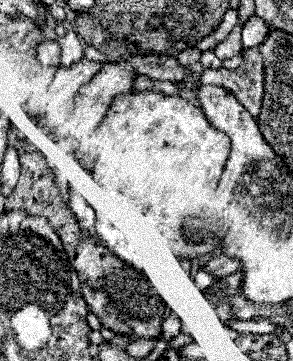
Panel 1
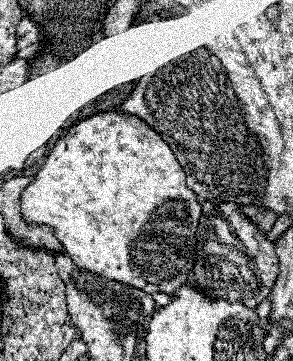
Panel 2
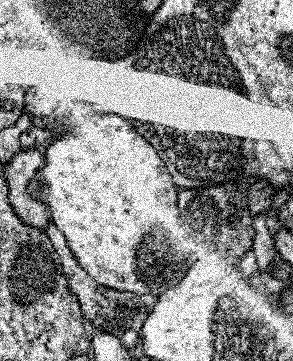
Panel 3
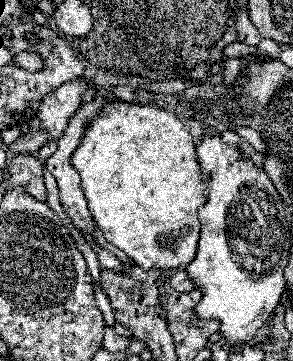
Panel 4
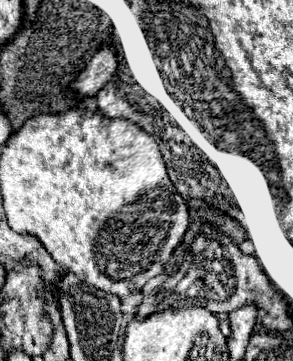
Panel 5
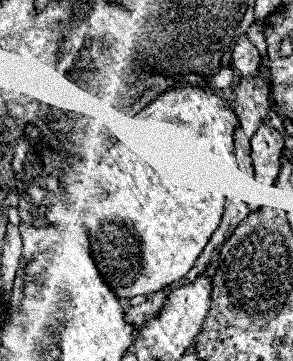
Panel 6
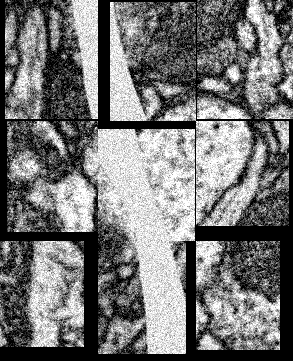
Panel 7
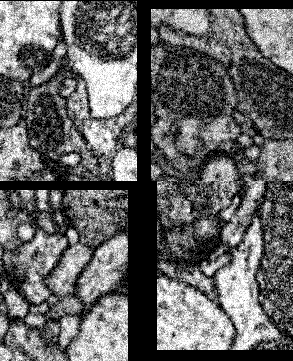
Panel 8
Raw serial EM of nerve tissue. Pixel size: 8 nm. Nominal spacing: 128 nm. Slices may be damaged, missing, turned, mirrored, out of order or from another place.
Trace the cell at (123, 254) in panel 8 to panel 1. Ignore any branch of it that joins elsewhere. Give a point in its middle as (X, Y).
(90, 105)

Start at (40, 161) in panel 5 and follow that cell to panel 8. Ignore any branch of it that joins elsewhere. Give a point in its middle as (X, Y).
(165, 345)

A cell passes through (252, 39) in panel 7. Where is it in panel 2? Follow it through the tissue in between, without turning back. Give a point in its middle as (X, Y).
(9, 78)

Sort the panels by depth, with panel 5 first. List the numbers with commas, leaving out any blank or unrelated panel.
5, 2, 3, 6, 7, 4, 1, 8

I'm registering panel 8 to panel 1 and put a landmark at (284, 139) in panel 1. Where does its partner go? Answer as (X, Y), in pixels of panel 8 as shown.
(286, 324)

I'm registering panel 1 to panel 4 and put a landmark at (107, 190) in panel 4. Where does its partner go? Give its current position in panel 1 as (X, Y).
(122, 186)

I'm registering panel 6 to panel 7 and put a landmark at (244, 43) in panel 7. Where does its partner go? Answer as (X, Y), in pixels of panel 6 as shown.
(231, 44)

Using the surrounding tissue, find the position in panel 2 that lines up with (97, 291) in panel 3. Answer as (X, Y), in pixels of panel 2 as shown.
(102, 284)

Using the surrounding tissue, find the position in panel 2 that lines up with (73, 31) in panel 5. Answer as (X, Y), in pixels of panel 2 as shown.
(77, 3)

